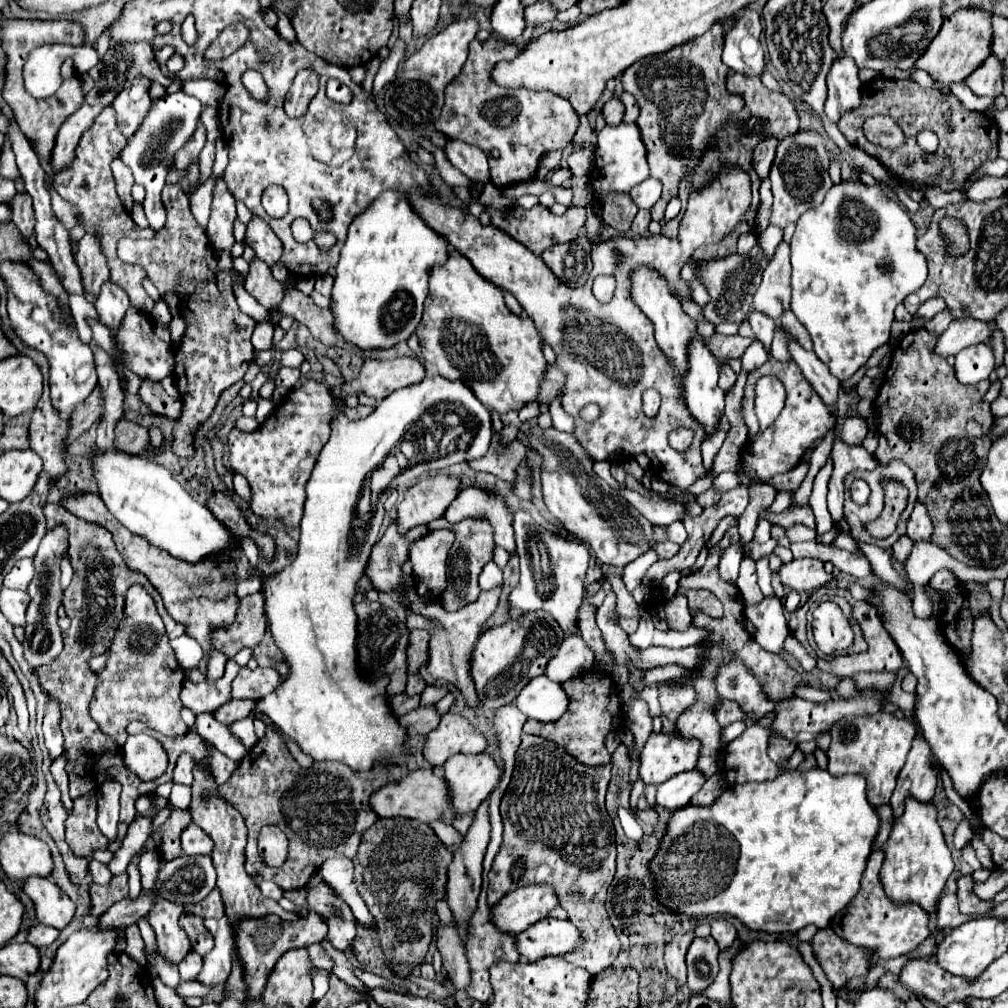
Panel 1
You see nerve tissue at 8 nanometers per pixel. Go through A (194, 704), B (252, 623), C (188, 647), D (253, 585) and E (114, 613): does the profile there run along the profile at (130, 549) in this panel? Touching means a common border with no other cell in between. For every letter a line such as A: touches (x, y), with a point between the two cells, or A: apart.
A: touches (222, 676)
B: touches (224, 628)
C: touches (197, 642)
D: touches (235, 593)
E: touches (127, 565)

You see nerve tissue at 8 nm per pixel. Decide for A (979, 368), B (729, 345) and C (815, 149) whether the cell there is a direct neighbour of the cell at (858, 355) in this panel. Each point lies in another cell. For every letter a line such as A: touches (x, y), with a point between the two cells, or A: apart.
A: apart
B: apart
C: touches (816, 204)

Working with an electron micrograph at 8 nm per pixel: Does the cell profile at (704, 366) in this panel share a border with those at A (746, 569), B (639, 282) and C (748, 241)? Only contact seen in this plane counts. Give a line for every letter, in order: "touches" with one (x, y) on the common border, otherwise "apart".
A: apart
B: touches (685, 355)
C: apart

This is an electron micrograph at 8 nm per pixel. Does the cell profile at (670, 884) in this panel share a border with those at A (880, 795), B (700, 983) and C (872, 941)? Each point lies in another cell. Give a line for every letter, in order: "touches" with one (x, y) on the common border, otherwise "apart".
A: touches (861, 776)
B: apart
C: touches (863, 873)

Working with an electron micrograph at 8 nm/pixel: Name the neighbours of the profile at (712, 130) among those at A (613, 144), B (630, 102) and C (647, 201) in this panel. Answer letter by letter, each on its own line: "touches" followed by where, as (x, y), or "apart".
A: touches (645, 147)
B: touches (637, 103)
C: touches (661, 191)

